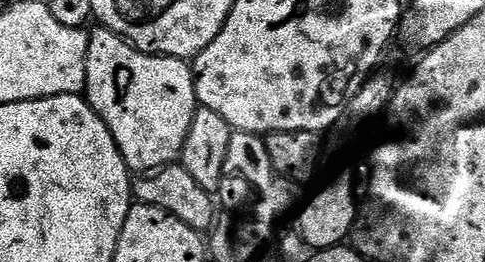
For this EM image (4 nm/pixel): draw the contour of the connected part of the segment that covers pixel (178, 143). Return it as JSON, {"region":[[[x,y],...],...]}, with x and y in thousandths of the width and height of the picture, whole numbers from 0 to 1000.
{"region":[[[210,95],[198,107],[179,137],[179,389],[208,447],[208,462],[216,462],[225,508],[233,508],[233,538],[241,538],[241,569],[264,653],[318,660],[334,637],[355,634],[377,588],[381,523],[390,508],[390,477],[398,477],[406,420],[396,244],[384,225],[359,225],[346,210],[301,210],[225,107]]]}

